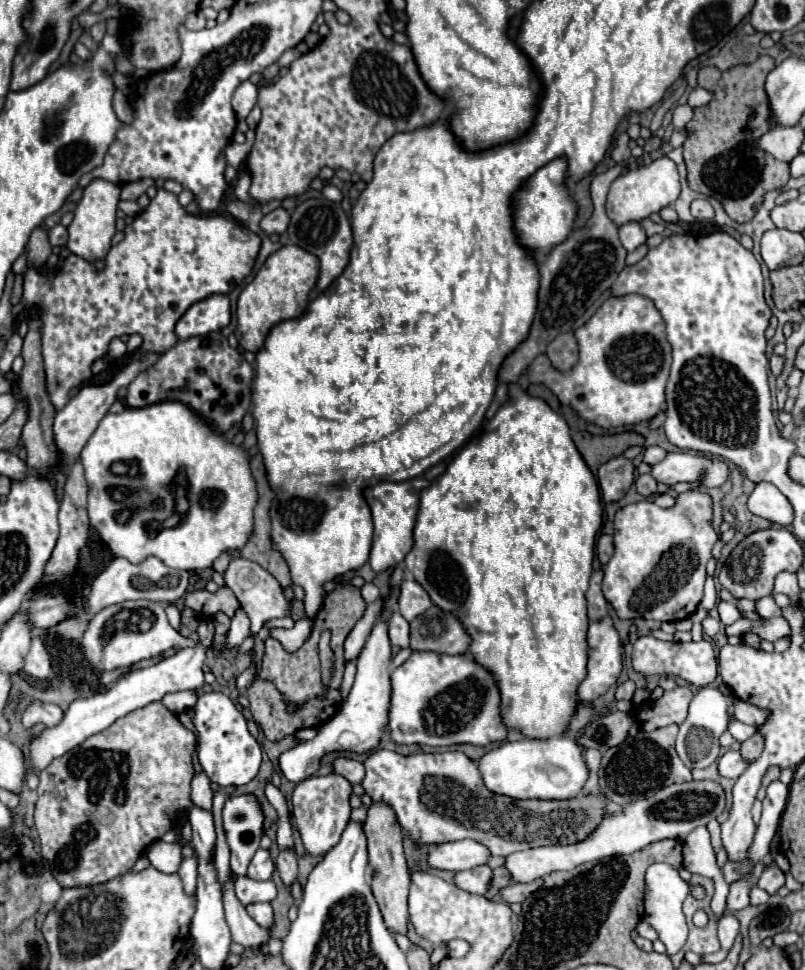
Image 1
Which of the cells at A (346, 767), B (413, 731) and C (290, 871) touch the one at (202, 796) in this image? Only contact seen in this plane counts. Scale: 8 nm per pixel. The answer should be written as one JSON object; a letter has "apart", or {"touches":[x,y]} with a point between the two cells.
{"A":"apart","B":"apart","C":"apart"}

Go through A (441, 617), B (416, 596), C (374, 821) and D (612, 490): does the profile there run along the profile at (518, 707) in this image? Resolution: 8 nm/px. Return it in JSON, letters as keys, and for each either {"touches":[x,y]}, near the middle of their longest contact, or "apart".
{"A":{"touches":[460,623]},"B":{"touches":[423,588]},"C":"apart","D":{"touches":[599,490]}}

